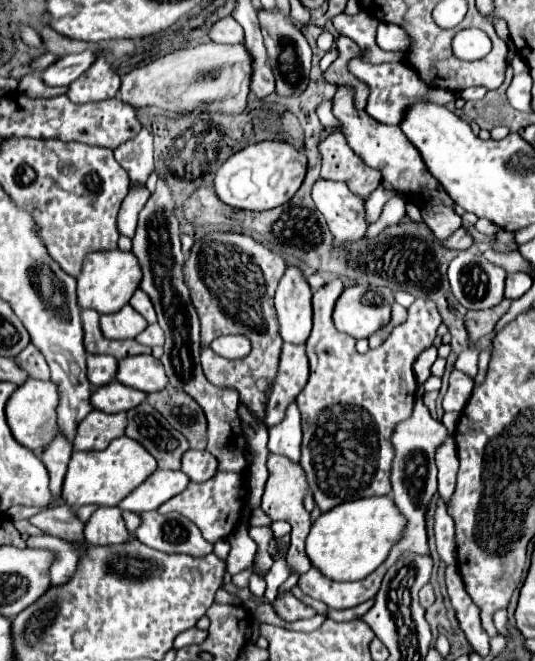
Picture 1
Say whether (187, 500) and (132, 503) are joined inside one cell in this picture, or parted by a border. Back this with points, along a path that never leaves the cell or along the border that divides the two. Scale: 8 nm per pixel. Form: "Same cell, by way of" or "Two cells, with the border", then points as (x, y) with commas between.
Two cells, with the border (158, 509), (165, 502), (167, 502), (167, 500), (170, 500), (171, 498), (177, 496), (177, 494), (183, 492), (183, 490), (187, 488), (190, 482)

